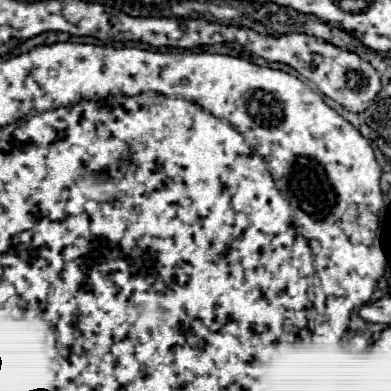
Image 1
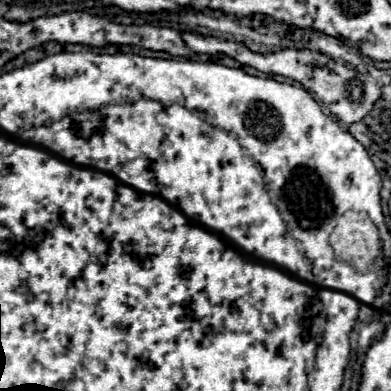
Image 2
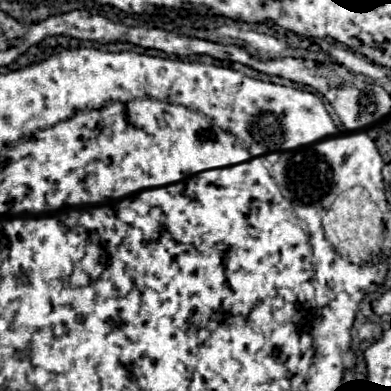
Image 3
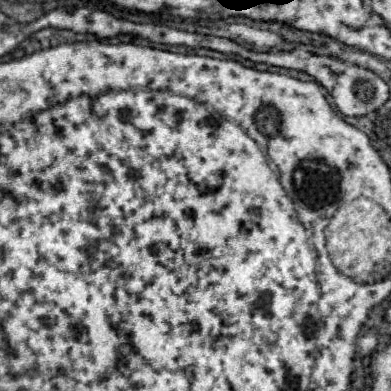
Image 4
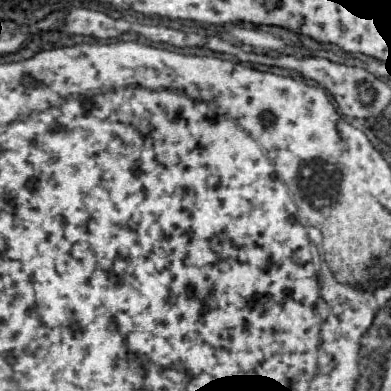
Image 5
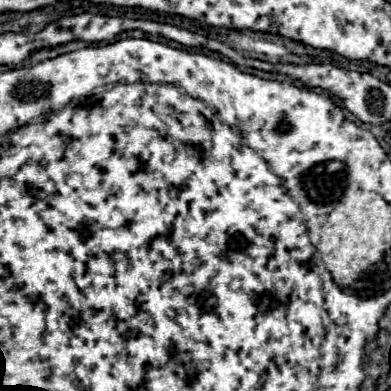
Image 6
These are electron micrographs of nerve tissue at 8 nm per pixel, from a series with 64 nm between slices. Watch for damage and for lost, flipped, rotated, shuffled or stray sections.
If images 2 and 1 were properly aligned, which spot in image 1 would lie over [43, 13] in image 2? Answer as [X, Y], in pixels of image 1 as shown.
[48, 1]

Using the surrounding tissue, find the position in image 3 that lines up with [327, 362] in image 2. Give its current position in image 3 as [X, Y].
[323, 361]

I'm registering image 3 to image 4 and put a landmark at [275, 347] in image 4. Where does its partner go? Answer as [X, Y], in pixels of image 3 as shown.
[273, 342]

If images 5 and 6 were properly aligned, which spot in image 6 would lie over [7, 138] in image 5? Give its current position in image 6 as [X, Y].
[5, 147]

